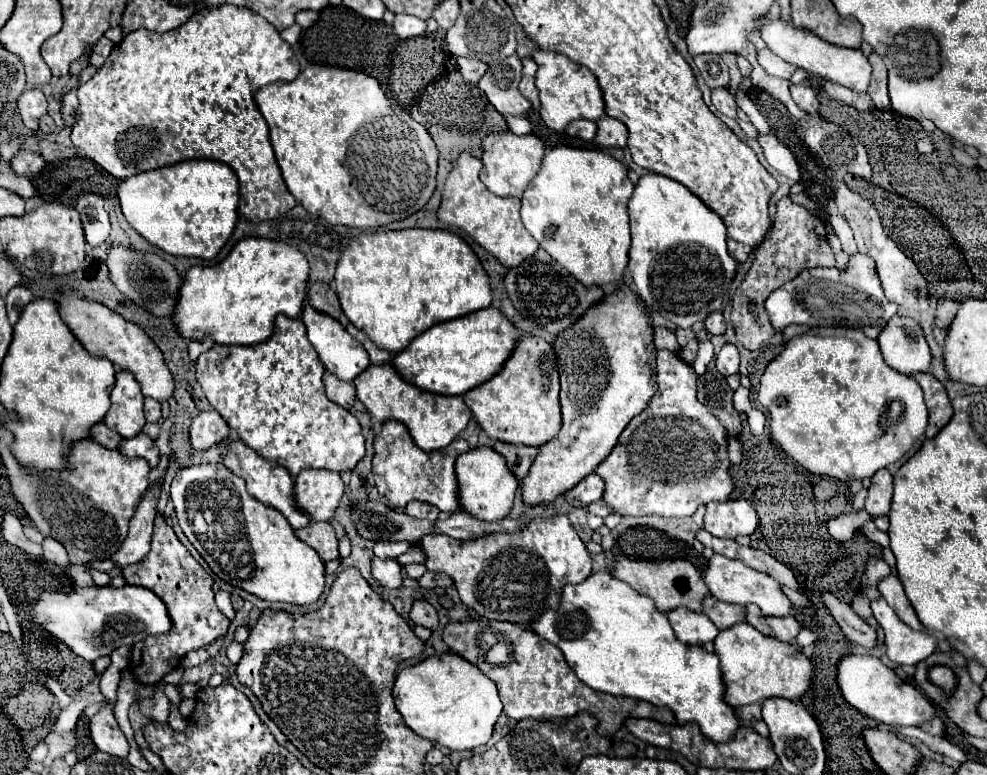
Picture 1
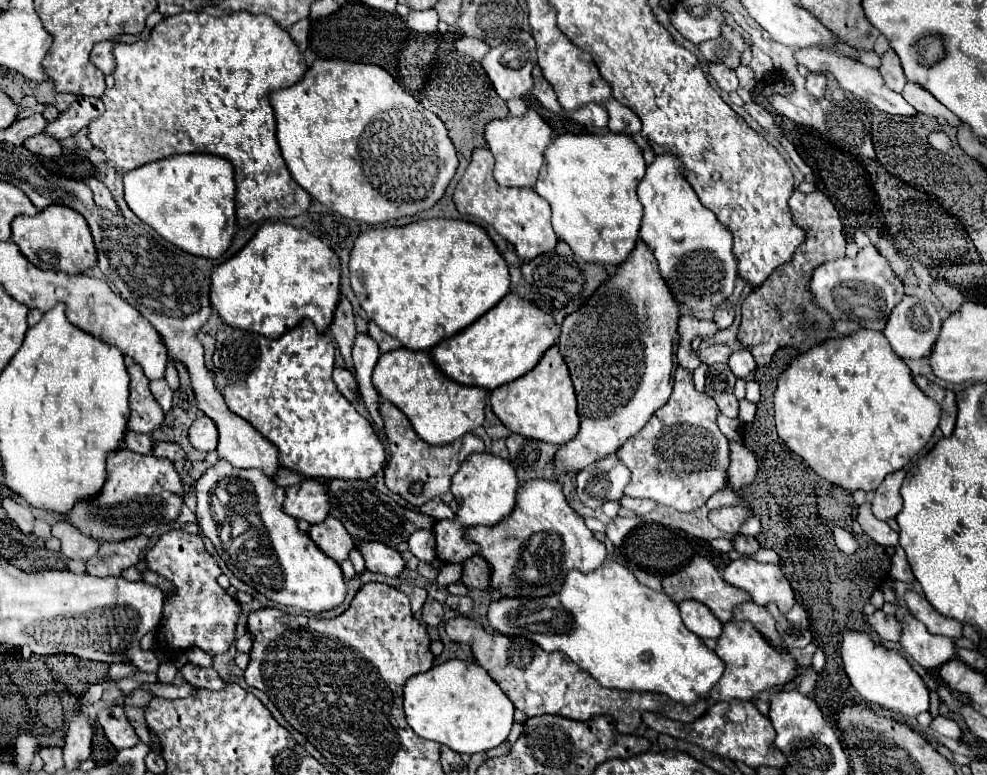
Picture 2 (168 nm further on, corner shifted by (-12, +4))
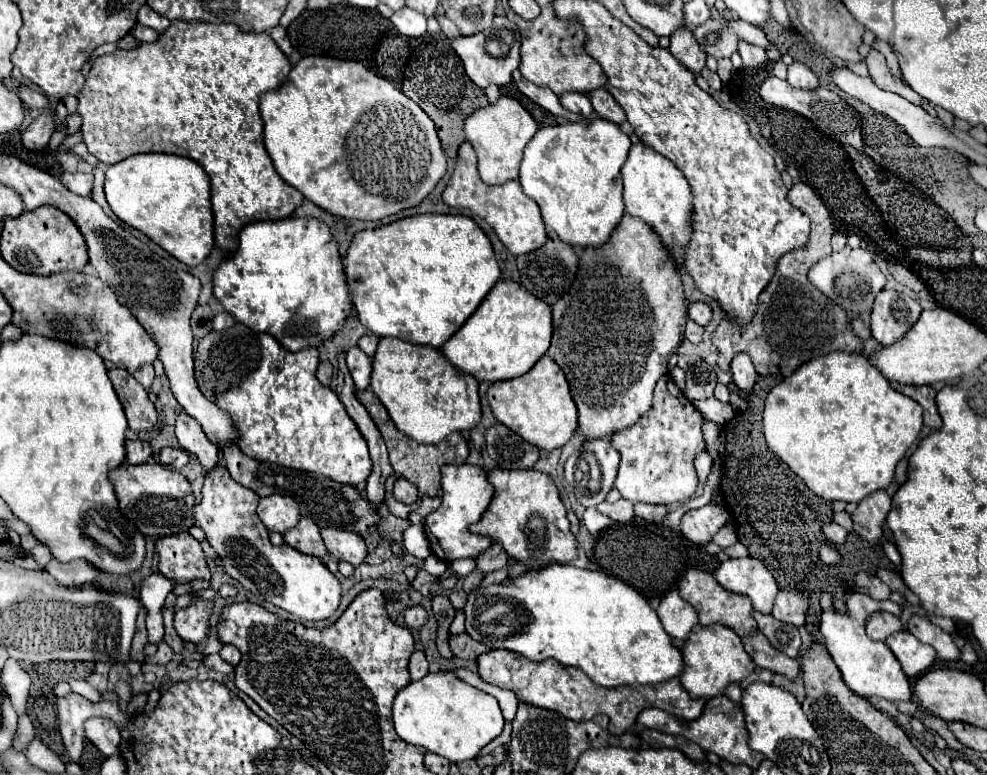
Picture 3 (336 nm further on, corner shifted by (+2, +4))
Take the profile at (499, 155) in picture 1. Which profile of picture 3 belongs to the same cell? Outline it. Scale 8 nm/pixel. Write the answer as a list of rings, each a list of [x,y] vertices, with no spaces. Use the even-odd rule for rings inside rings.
[[[501,96],[495,104],[479,108],[465,120],[465,136],[475,148],[479,176],[485,184],[505,184],[519,178],[519,164],[523,160],[523,148],[537,132],[537,122],[531,114],[513,98]]]

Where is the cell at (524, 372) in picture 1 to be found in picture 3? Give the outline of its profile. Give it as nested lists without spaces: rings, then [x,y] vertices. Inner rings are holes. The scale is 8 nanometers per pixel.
[[[543,356],[521,378],[493,382],[487,390],[487,400],[501,424],[509,424],[513,432],[517,432],[523,440],[529,440],[537,448],[563,448],[577,430],[577,406],[571,398],[569,382],[563,370],[549,356]]]

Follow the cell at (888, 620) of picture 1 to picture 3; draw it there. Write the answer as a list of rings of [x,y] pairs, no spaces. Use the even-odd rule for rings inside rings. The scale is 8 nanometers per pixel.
[[[901,630],[893,636],[889,636],[885,640],[885,644],[889,646],[889,650],[895,654],[895,658],[899,660],[903,672],[907,674],[907,678],[915,678],[921,672],[929,670],[929,666],[935,660],[935,652],[933,648],[929,648],[927,644],[921,644],[911,632]]]

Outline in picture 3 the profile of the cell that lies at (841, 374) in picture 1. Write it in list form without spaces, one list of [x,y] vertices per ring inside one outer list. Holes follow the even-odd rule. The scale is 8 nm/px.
[[[831,352],[829,356],[817,356],[809,362],[805,362],[801,368],[797,368],[797,372],[793,372],[793,376],[785,378],[781,384],[777,384],[767,400],[765,400],[765,414],[763,414],[763,434],[767,440],[767,446],[781,456],[783,462],[789,464],[789,468],[807,484],[807,488],[811,492],[815,492],[817,496],[825,498],[825,500],[843,500],[843,502],[861,502],[865,496],[869,496],[875,490],[887,490],[893,484],[895,478],[895,466],[897,462],[903,458],[903,454],[909,450],[909,446],[915,442],[915,438],[919,436],[923,426],[921,420],[921,406],[915,400],[909,400],[907,396],[895,392],[891,388],[891,384],[881,378],[881,372],[877,372],[877,368],[873,368],[867,360],[867,356],[863,354],[847,354],[847,352]]]

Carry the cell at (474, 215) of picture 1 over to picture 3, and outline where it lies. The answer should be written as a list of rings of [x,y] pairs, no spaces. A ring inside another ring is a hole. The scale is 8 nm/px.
[[[463,142],[459,148],[459,162],[453,170],[453,176],[447,184],[447,188],[443,190],[443,200],[445,200],[445,204],[449,204],[453,208],[467,208],[473,214],[481,216],[487,224],[491,224],[491,228],[497,232],[497,236],[507,246],[507,250],[515,256],[533,252],[547,242],[547,232],[545,232],[545,224],[543,224],[539,206],[529,196],[523,194],[519,182],[487,186],[477,174],[477,156],[469,142]]]

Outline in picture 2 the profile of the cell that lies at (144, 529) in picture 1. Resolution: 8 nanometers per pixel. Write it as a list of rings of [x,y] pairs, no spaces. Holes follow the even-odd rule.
[[[139,536],[125,542],[101,544],[99,554],[87,562],[87,574],[93,576],[119,576],[121,570],[135,566],[139,562],[139,554],[147,548],[149,538]]]

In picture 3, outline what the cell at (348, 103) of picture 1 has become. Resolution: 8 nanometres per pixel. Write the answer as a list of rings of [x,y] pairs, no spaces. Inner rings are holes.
[[[303,56],[291,68],[287,82],[259,96],[259,112],[263,118],[263,142],[275,164],[275,170],[283,176],[287,184],[295,186],[305,198],[309,198],[311,202],[315,202],[317,206],[321,206],[323,210],[335,216],[353,218],[353,220],[383,220],[405,208],[417,206],[443,178],[445,168],[447,168],[447,158],[443,154],[441,142],[437,140],[437,130],[435,130],[433,120],[429,120],[429,116],[425,116],[425,112],[421,112],[421,108],[413,104],[413,100],[409,100],[403,92],[399,92],[387,78],[377,76],[373,70],[365,68],[361,62],[355,62],[355,60],[339,60],[331,56]]]

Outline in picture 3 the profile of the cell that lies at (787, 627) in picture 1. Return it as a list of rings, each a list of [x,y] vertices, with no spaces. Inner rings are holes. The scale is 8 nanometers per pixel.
[[[787,586],[779,590],[771,614],[785,624],[803,626],[807,608],[809,608],[809,590]]]

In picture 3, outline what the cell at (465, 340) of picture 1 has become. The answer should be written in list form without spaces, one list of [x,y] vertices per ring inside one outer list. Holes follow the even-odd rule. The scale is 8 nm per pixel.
[[[501,280],[483,298],[483,304],[473,312],[463,328],[443,344],[441,350],[461,372],[471,374],[477,380],[497,382],[517,378],[531,370],[533,364],[547,354],[551,334],[551,306],[541,302],[541,298],[529,290],[521,288],[521,284]]]

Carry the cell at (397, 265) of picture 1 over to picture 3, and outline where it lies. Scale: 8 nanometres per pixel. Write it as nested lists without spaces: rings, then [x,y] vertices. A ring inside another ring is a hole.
[[[417,214],[375,230],[361,230],[347,250],[345,272],[355,310],[369,332],[435,348],[441,348],[465,324],[501,276],[489,238],[469,216],[461,214]]]

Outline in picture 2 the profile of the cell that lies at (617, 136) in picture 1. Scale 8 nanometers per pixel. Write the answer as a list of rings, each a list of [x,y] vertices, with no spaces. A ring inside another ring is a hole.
[[[615,98],[607,100],[605,104],[609,112],[609,130],[615,134],[627,134],[633,136],[641,132],[641,120],[635,116],[635,112],[623,104],[619,104]]]

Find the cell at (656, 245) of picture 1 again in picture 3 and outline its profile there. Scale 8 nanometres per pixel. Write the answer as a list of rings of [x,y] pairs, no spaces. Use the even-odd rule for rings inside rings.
[[[633,144],[629,150],[629,158],[621,168],[623,174],[623,198],[625,198],[625,212],[645,220],[663,240],[665,248],[675,256],[675,262],[679,270],[685,270],[683,266],[683,250],[691,236],[691,214],[693,214],[693,194],[689,188],[689,182],[679,172],[679,168],[655,152],[653,148],[645,144]]]

